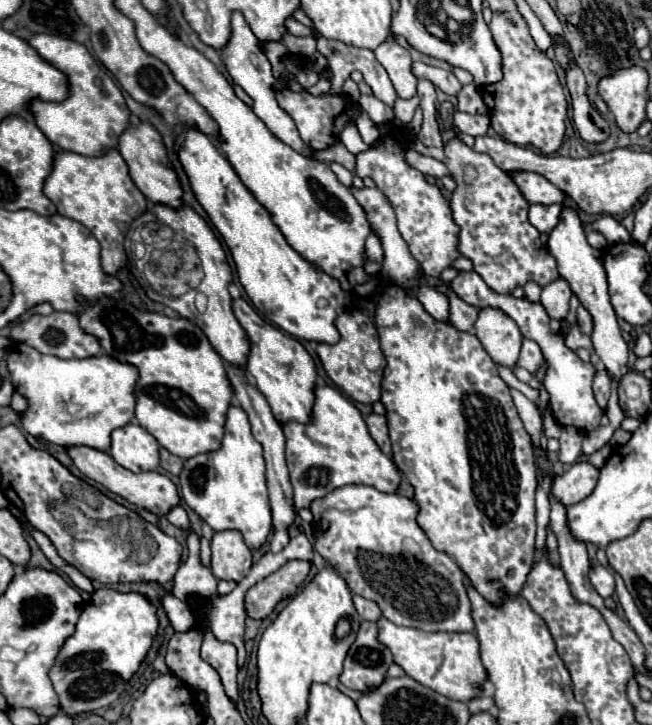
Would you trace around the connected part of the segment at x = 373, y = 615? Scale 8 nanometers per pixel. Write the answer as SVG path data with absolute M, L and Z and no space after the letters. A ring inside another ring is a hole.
M353 596L353 602L355 602L355 608L359 612L359 616L363 620L371 620L371 622L377 622L381 618L381 610L375 602L371 600L365 600L363 596Z

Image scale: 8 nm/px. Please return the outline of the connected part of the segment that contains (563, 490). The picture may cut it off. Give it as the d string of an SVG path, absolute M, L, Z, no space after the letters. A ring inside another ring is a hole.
M581 460L581 462L575 462L565 474L555 478L553 494L565 506L571 506L587 498L593 492L597 480L599 480L599 468L595 468L593 464L587 464L587 460Z

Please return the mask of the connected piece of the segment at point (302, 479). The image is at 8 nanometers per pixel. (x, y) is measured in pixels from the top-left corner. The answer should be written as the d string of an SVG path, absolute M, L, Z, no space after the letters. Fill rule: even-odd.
M315 388L313 422L287 422L283 424L283 434L287 438L285 454L291 484L295 488L297 510L307 508L311 500L323 498L327 492L333 492L347 484L373 486L381 492L395 492L401 484L403 474L399 472L397 464L379 450L375 440L371 440L365 418L361 416L357 406L335 388Z

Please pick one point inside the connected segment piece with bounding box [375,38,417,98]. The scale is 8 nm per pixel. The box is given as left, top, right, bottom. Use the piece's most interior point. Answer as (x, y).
(395, 59)

